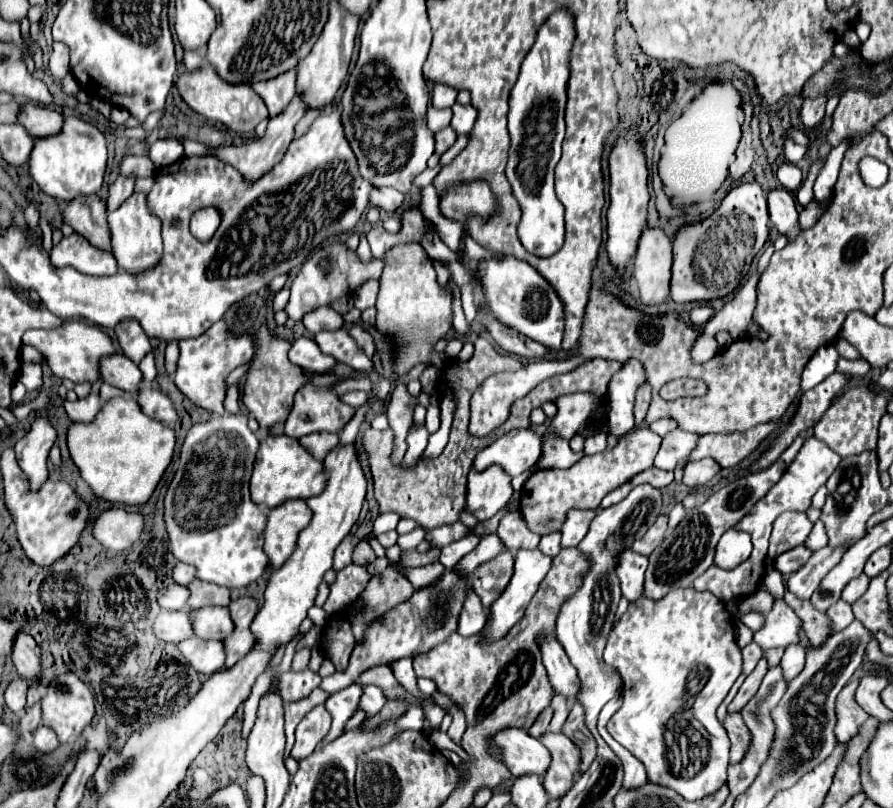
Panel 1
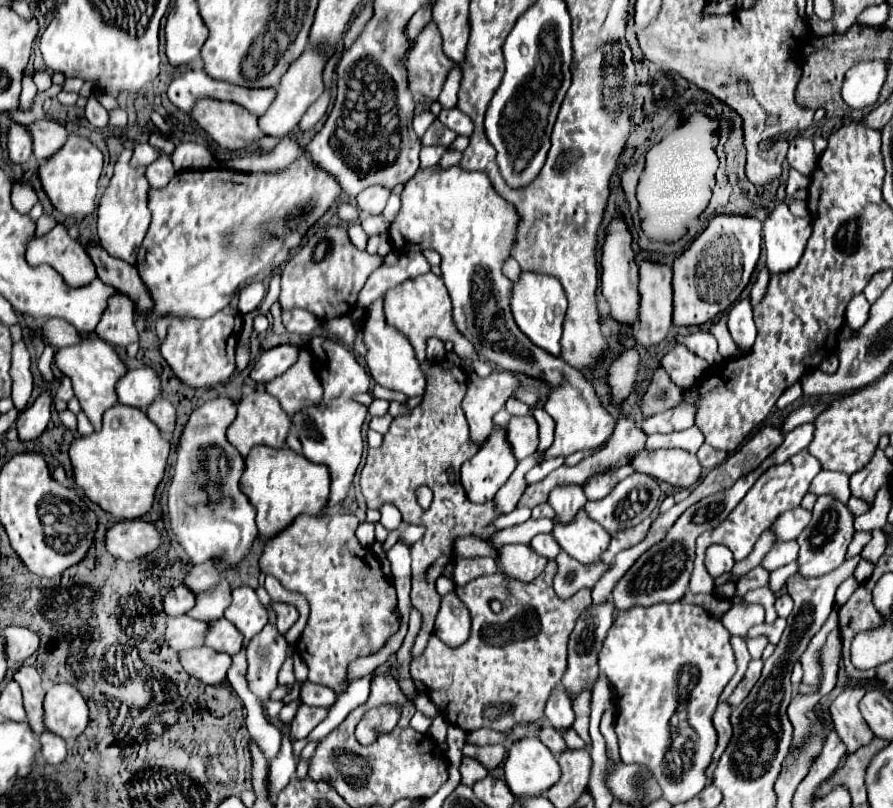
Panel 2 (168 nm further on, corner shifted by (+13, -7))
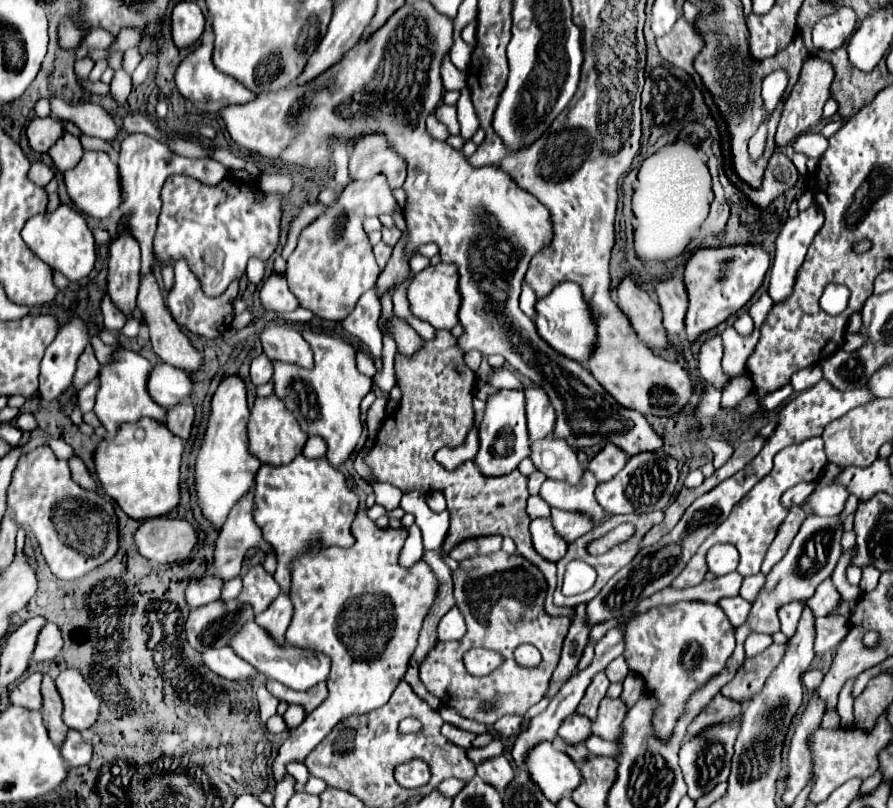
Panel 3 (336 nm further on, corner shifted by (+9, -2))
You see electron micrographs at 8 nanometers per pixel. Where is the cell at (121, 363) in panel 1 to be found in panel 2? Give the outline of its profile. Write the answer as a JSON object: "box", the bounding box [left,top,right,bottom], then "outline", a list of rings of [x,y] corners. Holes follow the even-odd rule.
{"box":[115,366,159,410],"outline":[[[145,366],[127,370],[127,374],[121,376],[119,384],[115,384],[115,394],[119,398],[119,404],[145,410],[159,396],[159,378],[155,372],[151,372],[151,368]]]}

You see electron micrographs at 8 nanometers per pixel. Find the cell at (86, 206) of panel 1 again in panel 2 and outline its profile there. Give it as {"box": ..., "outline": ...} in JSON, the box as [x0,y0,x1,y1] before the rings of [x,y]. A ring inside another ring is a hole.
{"box":[87,242,151,314],"outline":[[[89,242],[87,244],[87,254],[91,256],[95,268],[97,268],[97,274],[99,278],[105,282],[105,284],[111,284],[113,288],[117,288],[119,292],[127,294],[131,300],[135,300],[137,308],[147,314],[147,310],[151,308],[151,298],[147,294],[147,288],[143,288],[143,282],[137,274],[137,268],[119,260],[119,258],[113,258],[109,256],[101,244],[95,244],[95,242]]]}

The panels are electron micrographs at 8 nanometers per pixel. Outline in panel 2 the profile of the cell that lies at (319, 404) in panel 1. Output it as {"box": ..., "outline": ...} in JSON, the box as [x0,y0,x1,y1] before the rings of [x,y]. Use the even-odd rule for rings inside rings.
{"box":[265,350,323,418],"outline":[[[301,350],[297,364],[289,368],[283,376],[265,384],[265,390],[281,402],[289,418],[303,412],[311,404],[319,404],[323,398],[323,386],[313,368],[313,356]]]}

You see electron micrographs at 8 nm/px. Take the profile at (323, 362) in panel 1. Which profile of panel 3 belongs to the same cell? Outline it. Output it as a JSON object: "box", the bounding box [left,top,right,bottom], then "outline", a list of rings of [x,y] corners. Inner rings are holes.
{"box":[251,355,273,385],"outline":[[[267,355],[255,357],[251,363],[251,381],[255,385],[263,385],[263,383],[269,383],[271,377],[273,377],[273,367],[271,367],[271,361],[267,359]]]}

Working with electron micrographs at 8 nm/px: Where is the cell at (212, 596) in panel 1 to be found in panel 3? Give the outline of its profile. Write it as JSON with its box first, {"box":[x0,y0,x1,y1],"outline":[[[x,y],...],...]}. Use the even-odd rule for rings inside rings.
{"box":[221,577,241,601],"outline":[[[235,577],[235,579],[231,579],[231,581],[225,583],[223,593],[221,593],[221,599],[223,601],[229,601],[229,599],[235,599],[239,593],[241,593],[241,579]]]}

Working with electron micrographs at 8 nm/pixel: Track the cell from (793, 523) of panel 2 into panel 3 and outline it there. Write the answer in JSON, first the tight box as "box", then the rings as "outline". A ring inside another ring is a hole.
{"box":[807,485,849,517],"outline":[[[831,485],[825,487],[821,491],[815,491],[807,503],[815,509],[817,515],[825,515],[825,517],[833,517],[833,515],[841,515],[841,511],[845,509],[845,503],[849,499],[849,491],[845,485]]]}

